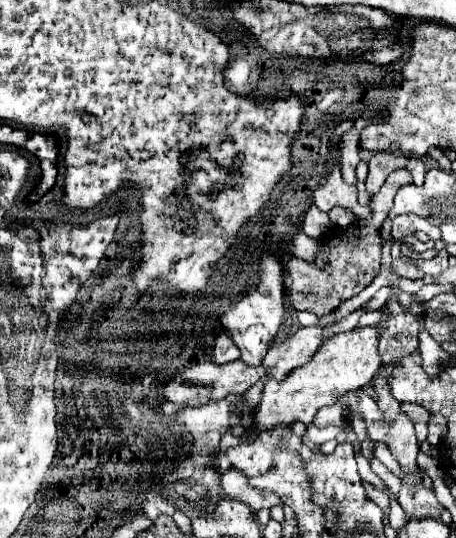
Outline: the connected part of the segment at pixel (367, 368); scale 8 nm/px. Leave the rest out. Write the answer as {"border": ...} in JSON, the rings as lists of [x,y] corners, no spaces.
{"border":[[[376,325],[352,329],[348,333],[338,333],[322,345],[322,349],[312,357],[310,363],[296,367],[280,383],[270,377],[266,379],[262,399],[248,415],[250,427],[244,433],[256,431],[256,435],[260,435],[262,431],[270,431],[278,425],[290,425],[294,421],[302,421],[308,425],[316,415],[316,411],[324,405],[332,405],[338,395],[368,385],[374,379],[378,367],[380,367],[380,355],[378,355]]]}

